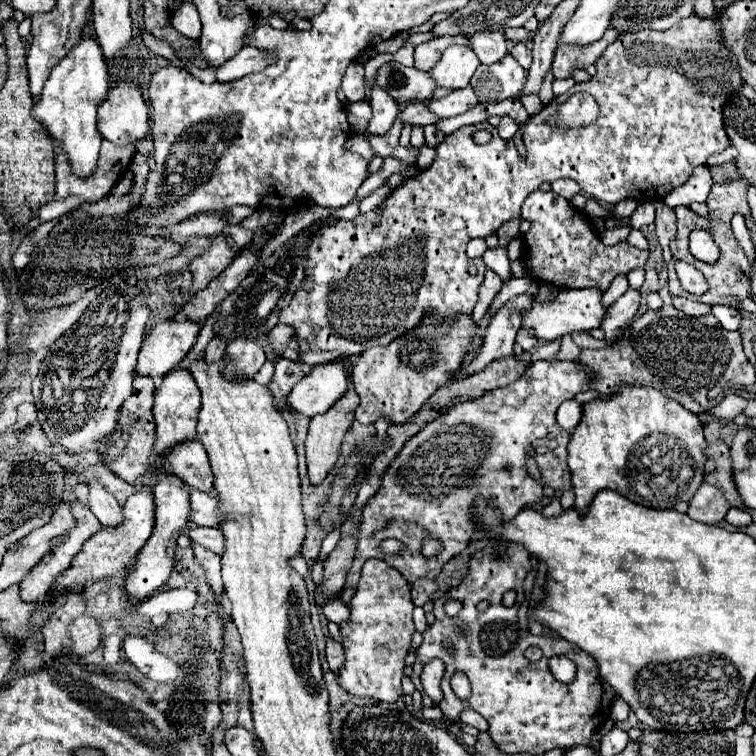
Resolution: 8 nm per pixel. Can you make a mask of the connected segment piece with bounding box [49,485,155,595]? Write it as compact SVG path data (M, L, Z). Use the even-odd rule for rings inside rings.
M145 485L143 489L139 489L135 495L131 495L123 507L123 515L125 521L121 527L117 529L103 529L97 535L93 535L89 541L85 541L83 549L75 555L75 559L71 561L71 567L65 569L53 583L53 587L49 589L49 593L57 595L57 591L65 591L71 593L73 585L81 585L85 587L87 583L95 583L99 579L107 579L123 569L129 569L133 559L137 557L137 551L141 551L141 547L145 545L145 541L149 539L151 531L153 531L153 515L155 505L153 505L153 487Z

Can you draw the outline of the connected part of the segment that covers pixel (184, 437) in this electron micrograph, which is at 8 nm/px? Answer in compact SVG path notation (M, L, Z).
M171 371L161 379L159 389L155 391L155 405L153 405L153 415L157 425L157 441L153 449L157 457L163 457L173 447L195 439L199 409L201 409L201 393L189 371Z

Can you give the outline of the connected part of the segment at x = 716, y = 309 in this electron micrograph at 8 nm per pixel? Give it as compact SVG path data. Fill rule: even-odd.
M713 305L711 307L713 315L717 317L717 321L729 329L729 331L737 331L739 329L739 323L741 323L741 317L739 317L739 311L735 307L725 307L725 305Z

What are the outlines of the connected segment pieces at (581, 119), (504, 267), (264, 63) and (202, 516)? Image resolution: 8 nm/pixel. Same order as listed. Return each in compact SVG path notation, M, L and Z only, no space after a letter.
M577 93L557 109L557 123L561 127L589 125L599 115L599 105L587 93Z
M497 247L497 249L487 249L483 253L483 261L487 267L491 267L495 273L509 273L509 259L507 259L507 249Z
M245 45L233 59L229 59L225 65L217 67L217 81L227 83L227 81L237 81L249 73L263 71L265 67L273 65L277 61L277 55L269 51L261 51L257 47Z
M191 491L191 523L199 527L217 527L221 515L217 515L217 495Z

